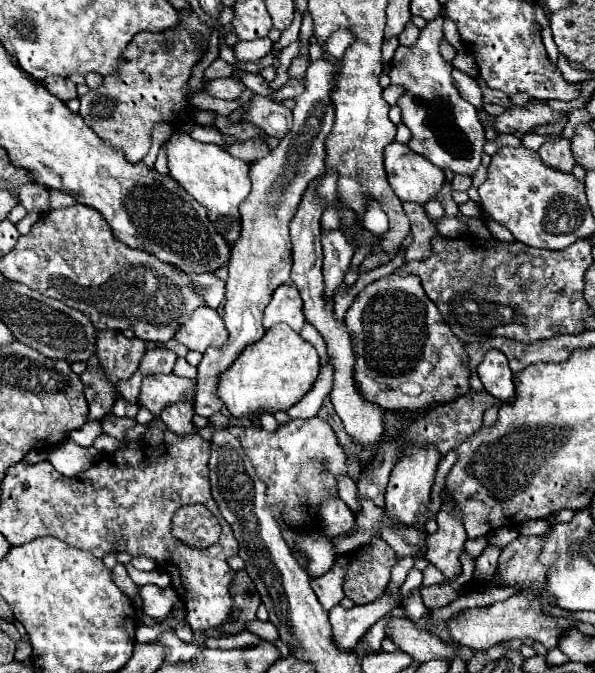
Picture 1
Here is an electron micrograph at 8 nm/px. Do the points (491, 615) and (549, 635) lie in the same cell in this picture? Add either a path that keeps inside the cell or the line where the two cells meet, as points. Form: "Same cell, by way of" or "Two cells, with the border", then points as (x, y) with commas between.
Same cell, by way of (507, 618), (529, 629)

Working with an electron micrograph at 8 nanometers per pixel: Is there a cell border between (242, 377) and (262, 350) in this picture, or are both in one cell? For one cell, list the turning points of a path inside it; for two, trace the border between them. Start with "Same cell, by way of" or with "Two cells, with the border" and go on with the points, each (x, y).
Same cell, by way of (260, 369)

